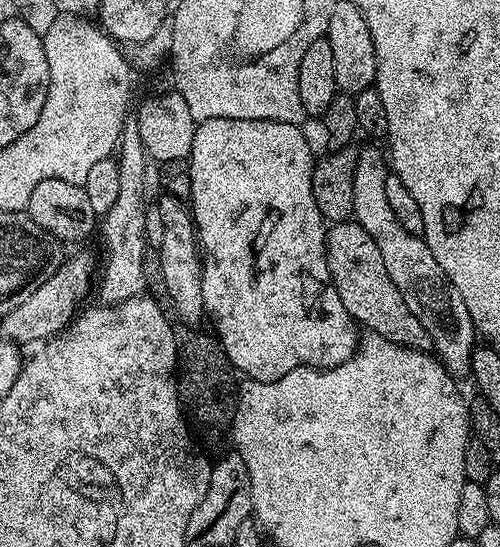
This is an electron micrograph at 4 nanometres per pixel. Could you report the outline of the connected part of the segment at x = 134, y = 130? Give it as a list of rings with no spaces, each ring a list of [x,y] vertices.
[[[128,119],[124,123],[118,144],[118,199],[110,211],[102,214],[98,225],[99,236],[104,236],[104,266],[98,269],[98,285],[100,281],[99,300],[104,303],[119,303],[139,297],[144,289],[144,251],[146,252],[144,228],[146,227],[146,200],[144,201],[144,172],[150,166],[150,158],[142,147],[142,135],[138,135],[138,123],[135,119]]]

